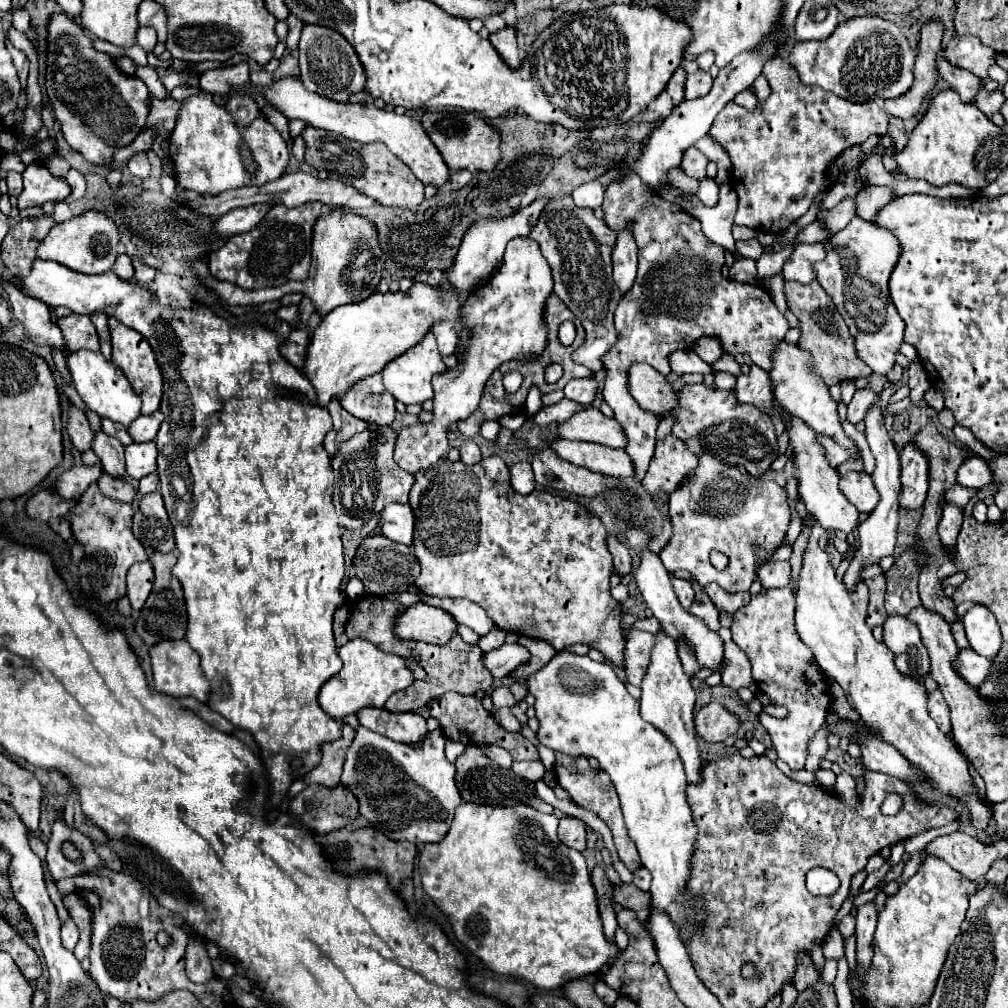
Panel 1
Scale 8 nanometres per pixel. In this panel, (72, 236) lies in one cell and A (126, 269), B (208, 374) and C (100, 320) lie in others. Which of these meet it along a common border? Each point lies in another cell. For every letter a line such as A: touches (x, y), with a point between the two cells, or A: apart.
A: touches (116, 259)
B: touches (71, 269)
C: apart

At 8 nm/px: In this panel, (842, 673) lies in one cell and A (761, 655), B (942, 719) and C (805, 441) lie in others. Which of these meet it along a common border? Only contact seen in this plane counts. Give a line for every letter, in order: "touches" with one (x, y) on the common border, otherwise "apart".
A: touches (802, 640)
B: touches (932, 718)
C: touches (820, 525)

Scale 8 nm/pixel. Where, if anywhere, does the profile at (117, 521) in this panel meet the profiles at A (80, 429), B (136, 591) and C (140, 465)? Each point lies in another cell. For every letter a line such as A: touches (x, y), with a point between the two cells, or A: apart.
A: apart
B: touches (128, 570)
C: apart

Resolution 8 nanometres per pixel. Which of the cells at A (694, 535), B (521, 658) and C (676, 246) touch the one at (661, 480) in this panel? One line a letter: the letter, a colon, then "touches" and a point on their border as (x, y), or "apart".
A: touches (687, 477)
B: apart
C: touches (650, 459)

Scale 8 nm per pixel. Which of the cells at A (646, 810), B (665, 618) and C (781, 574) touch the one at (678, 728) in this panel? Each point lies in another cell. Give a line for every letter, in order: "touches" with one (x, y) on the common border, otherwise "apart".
A: touches (667, 738)
B: touches (670, 637)
C: apart

